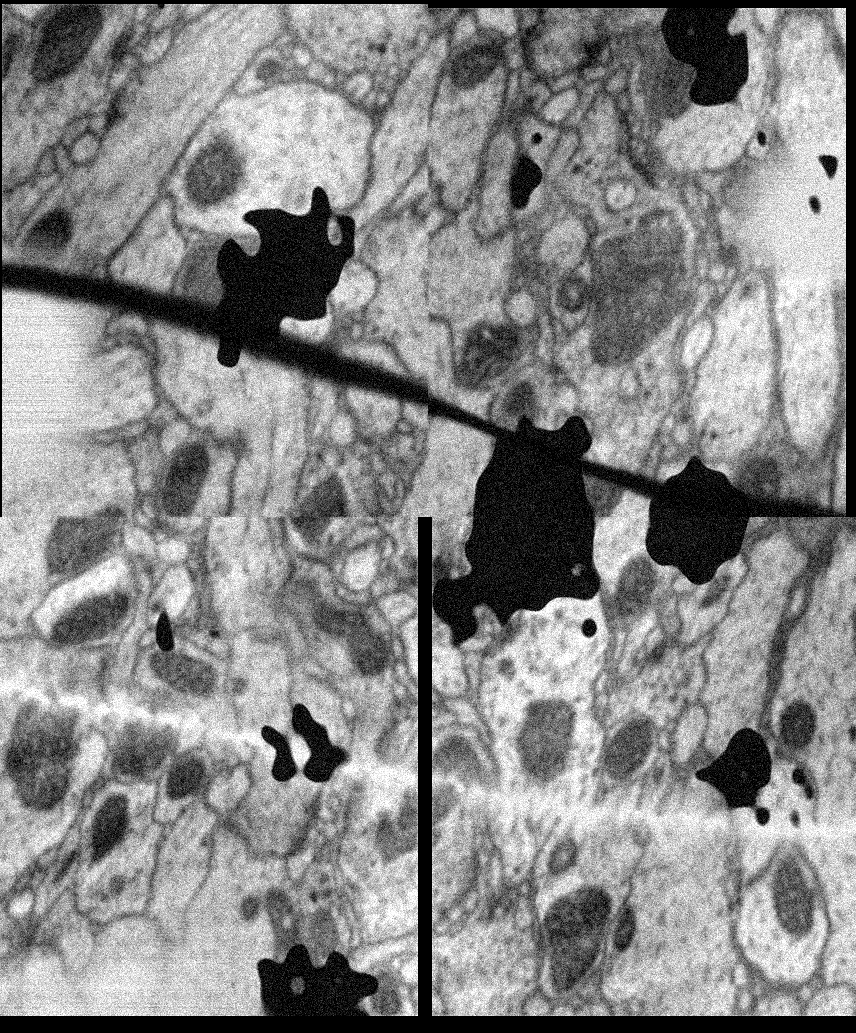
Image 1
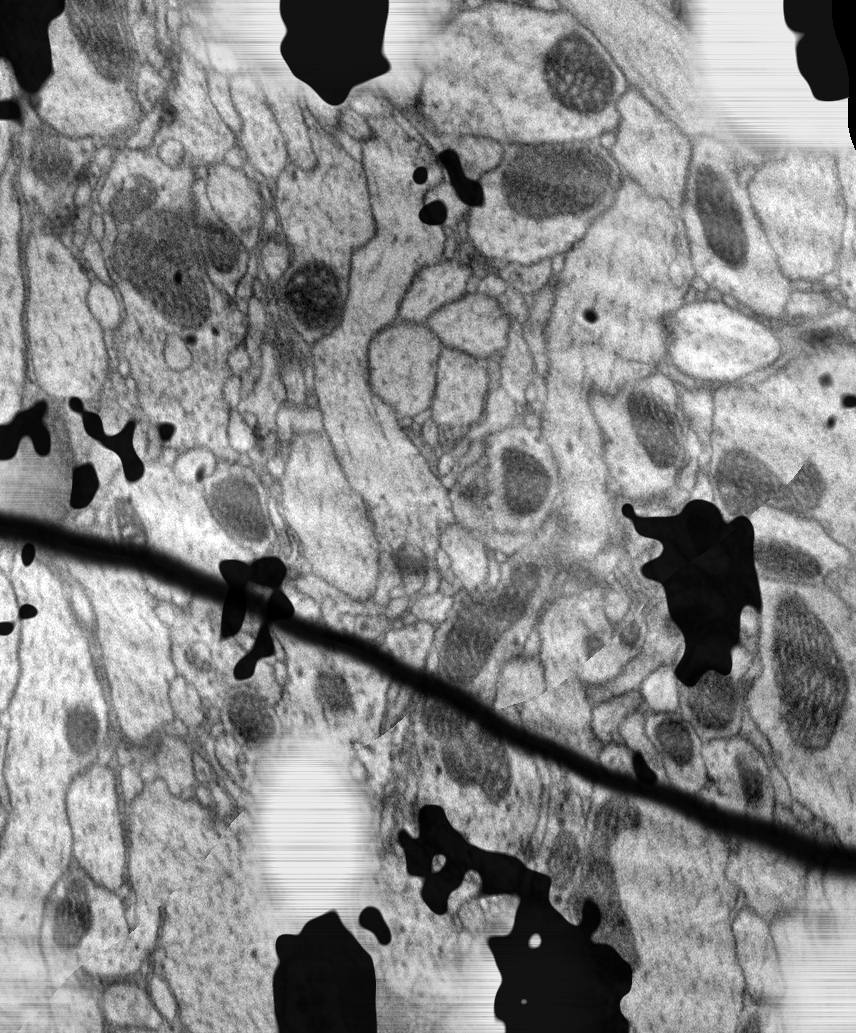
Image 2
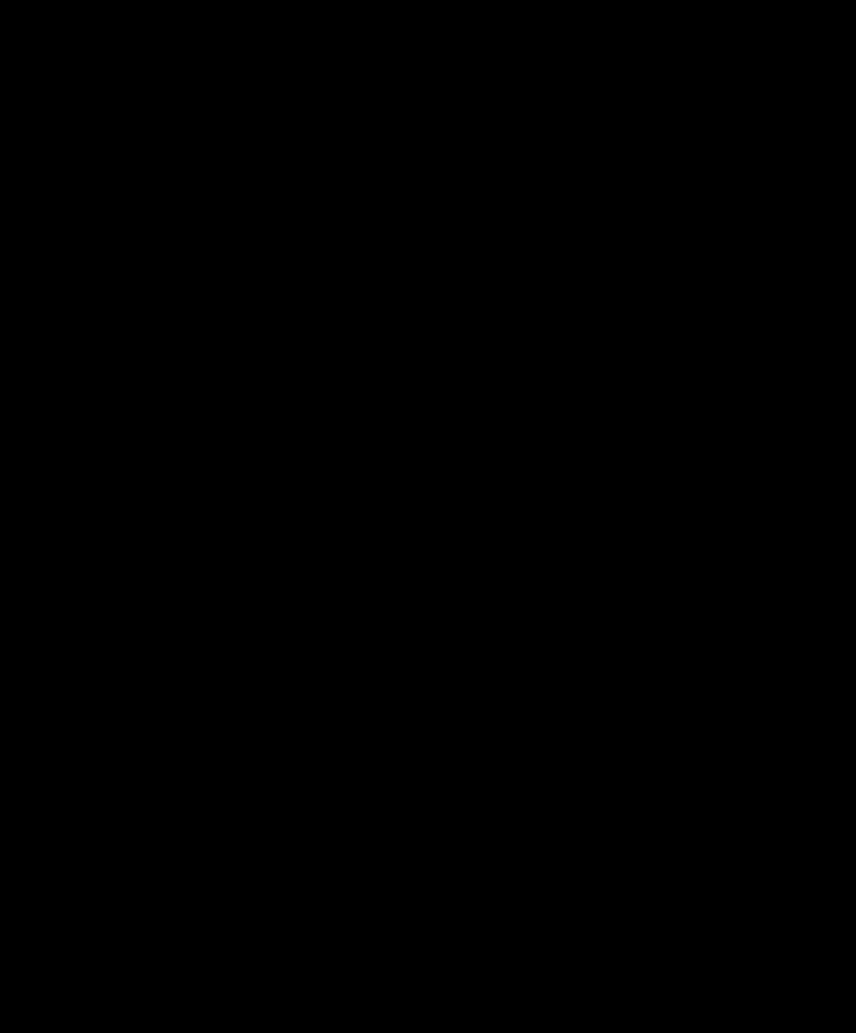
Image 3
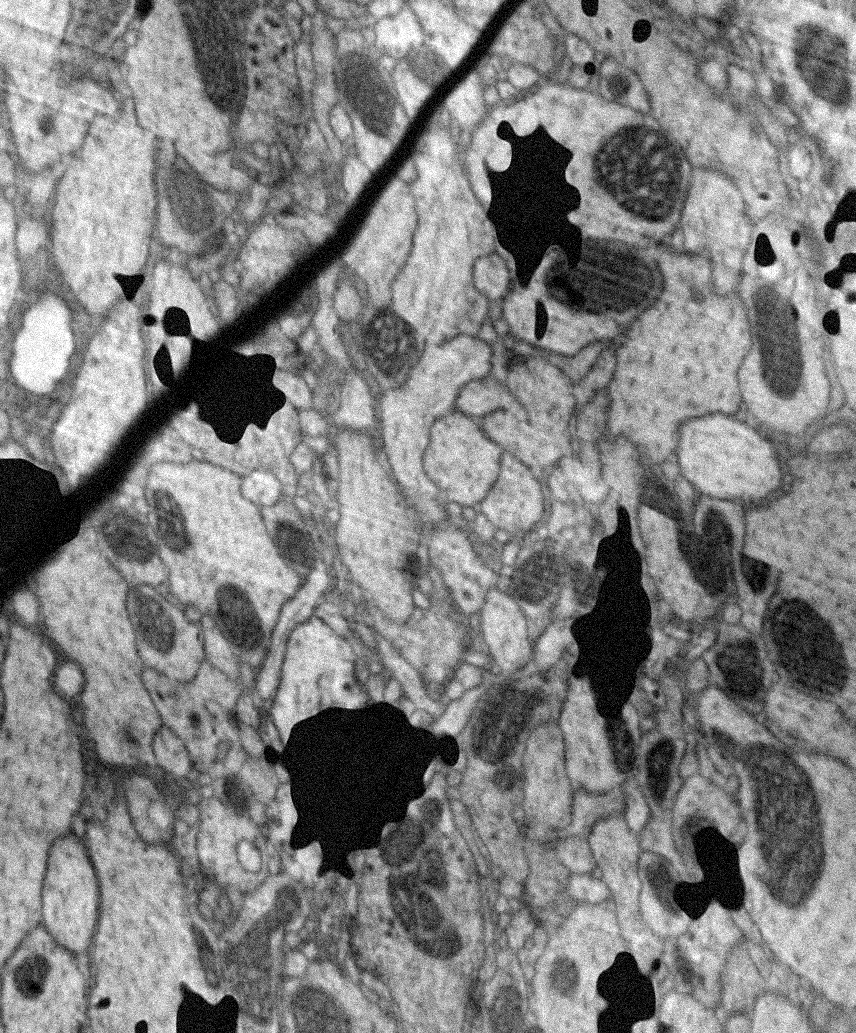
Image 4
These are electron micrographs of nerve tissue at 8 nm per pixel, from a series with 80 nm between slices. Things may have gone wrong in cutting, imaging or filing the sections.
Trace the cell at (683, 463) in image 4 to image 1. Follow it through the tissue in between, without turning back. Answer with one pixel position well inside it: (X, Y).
(107, 392)

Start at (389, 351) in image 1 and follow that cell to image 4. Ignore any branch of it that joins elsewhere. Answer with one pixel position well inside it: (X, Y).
(468, 359)

